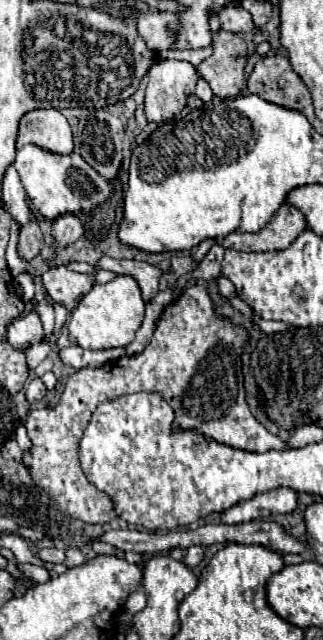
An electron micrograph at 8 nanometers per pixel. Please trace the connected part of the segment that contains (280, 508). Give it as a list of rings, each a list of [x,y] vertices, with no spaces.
[[[275,488],[239,502],[221,514],[223,524],[241,524],[269,518],[275,514],[289,514],[297,508],[297,492],[291,488]]]

